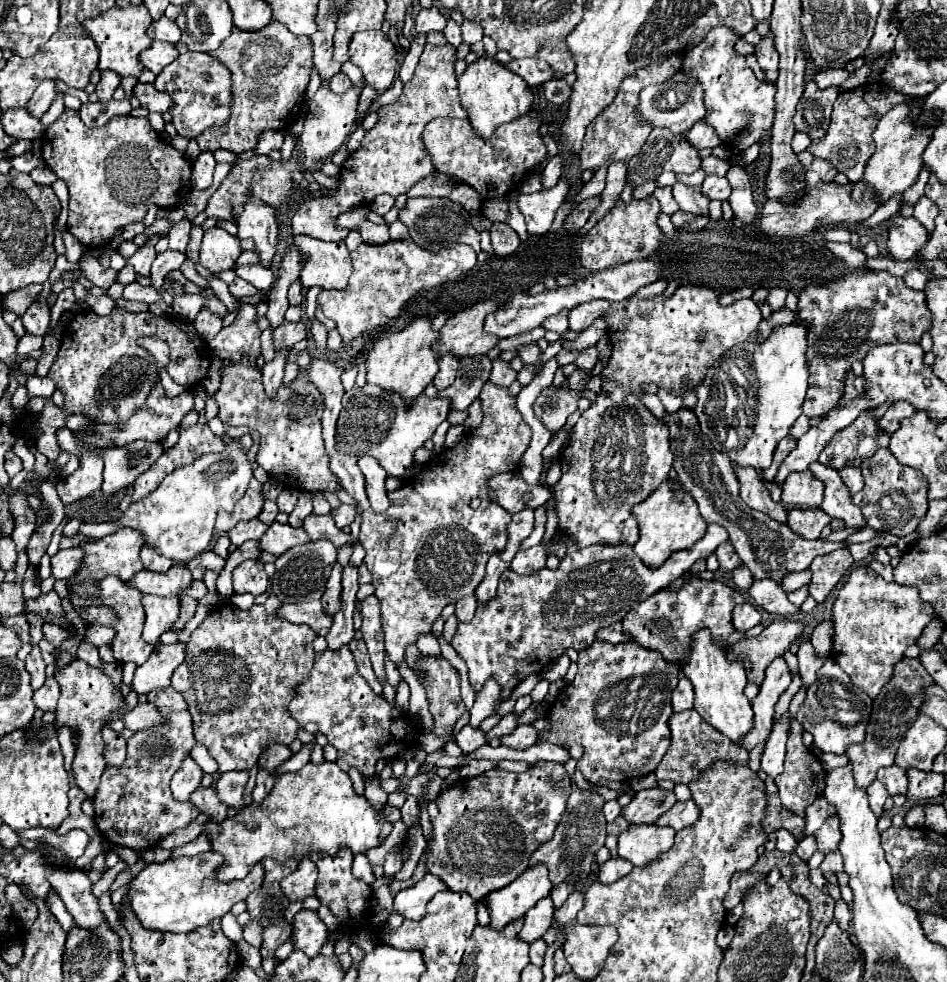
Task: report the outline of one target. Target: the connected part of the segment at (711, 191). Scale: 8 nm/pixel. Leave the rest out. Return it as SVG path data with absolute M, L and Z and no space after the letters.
M707 176L703 182L703 194L707 194L711 200L727 200L731 194L731 186L727 178Z

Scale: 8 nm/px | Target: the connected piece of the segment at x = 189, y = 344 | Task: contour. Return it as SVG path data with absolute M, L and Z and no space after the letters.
M115 306L109 316L97 316L91 310L81 310L65 324L61 350L49 372L55 386L65 394L65 408L55 406L53 400L47 398L43 412L37 416L27 414L23 426L19 426L21 432L31 432L41 454L49 460L59 456L55 432L65 426L67 414L83 414L95 422L123 424L133 410L145 402L145 396L153 386L155 370L151 370L151 354L137 346L141 336L157 336L169 344L169 376L173 382L189 388L203 382L211 364L211 354L207 350L207 342L199 338L193 324L185 324L177 318L171 318L169 322L169 316L129 312L119 306Z

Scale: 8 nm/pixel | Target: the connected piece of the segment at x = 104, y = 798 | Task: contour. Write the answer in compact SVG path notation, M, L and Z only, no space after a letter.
M171 686L151 690L147 698L151 704L163 710L163 718L167 718L171 726L163 726L163 730L135 732L127 740L125 762L121 766L105 768L99 790L93 798L95 824L101 836L111 844L127 846L135 852L151 850L161 838L173 834L179 828L185 828L187 824L191 824L191 818L195 820L199 816L199 810L191 802L175 800L169 790L171 774L179 770L183 758L191 752L195 744L187 704L183 696Z

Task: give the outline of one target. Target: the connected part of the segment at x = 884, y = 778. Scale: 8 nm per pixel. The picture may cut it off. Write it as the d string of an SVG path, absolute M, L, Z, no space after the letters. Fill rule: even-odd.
M899 766L881 768L877 772L877 780L885 784L885 788L891 796L907 794L907 774L905 774L905 770L899 770Z

